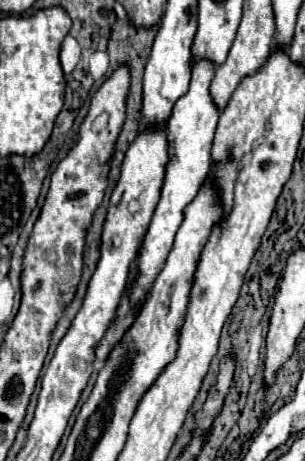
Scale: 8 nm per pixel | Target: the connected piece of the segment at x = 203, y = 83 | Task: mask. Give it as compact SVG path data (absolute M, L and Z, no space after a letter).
M198 60L192 66L192 80L190 90L176 100L170 120L168 120L168 142L170 142L170 162L166 168L166 178L162 186L160 202L154 210L152 222L148 226L148 232L144 236L140 256L138 256L138 278L130 288L132 302L142 302L146 294L150 292L150 286L154 284L154 278L158 276L158 270L162 270L162 262L166 262L166 254L170 252L170 246L174 244L174 234L180 228L182 222L182 210L194 200L198 194L202 182L206 180L210 172L210 154L212 154L212 140L216 132L216 124L220 118L220 110L214 104L210 96L210 82L214 78L216 64L212 60Z

